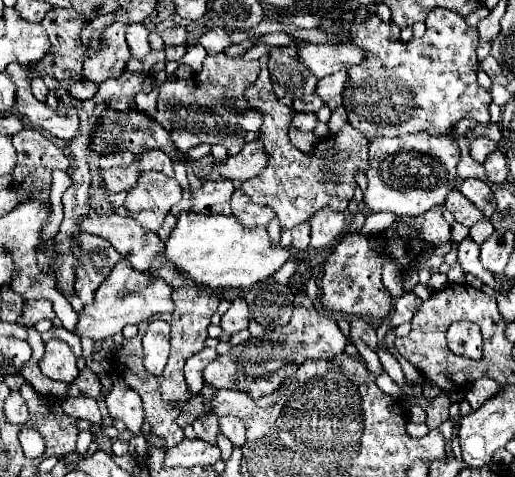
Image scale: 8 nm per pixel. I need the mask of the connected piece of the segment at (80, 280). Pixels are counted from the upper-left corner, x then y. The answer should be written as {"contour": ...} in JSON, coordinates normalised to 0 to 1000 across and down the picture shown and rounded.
{"contour":[[[155,488],[144,497],[144,505],[159,522],[159,539],[151,543],[155,556],[144,568],[144,610],[159,627],[159,635],[175,635],[183,627],[183,610],[214,577],[221,556],[245,543],[233,539],[233,530],[225,530],[225,522],[217,522],[217,514],[198,497]]]}

